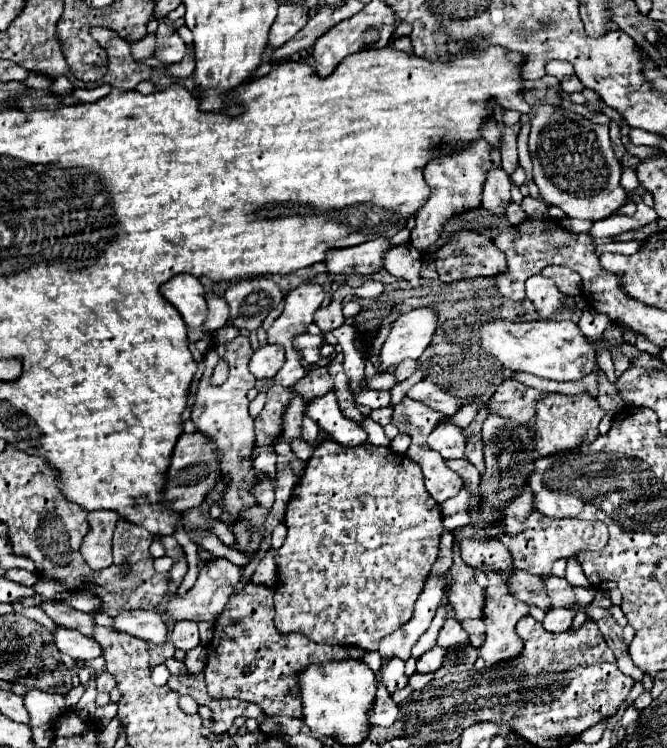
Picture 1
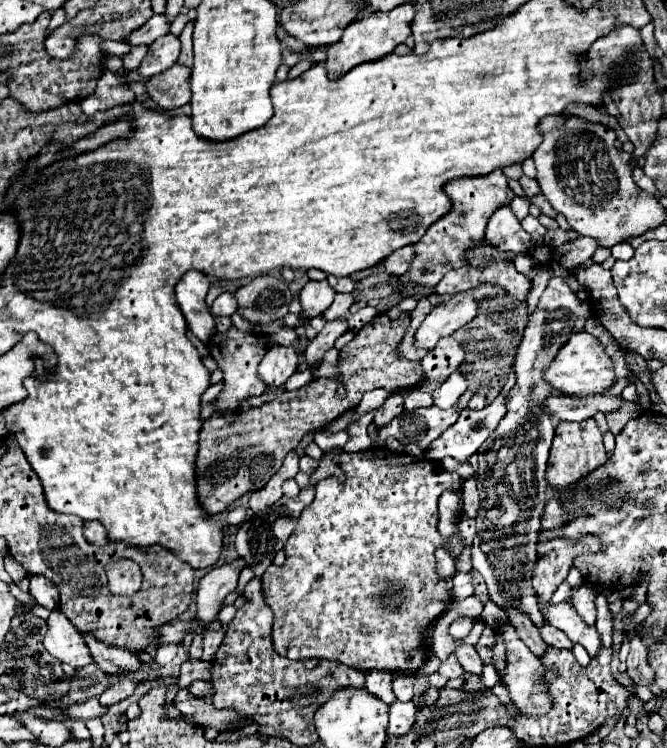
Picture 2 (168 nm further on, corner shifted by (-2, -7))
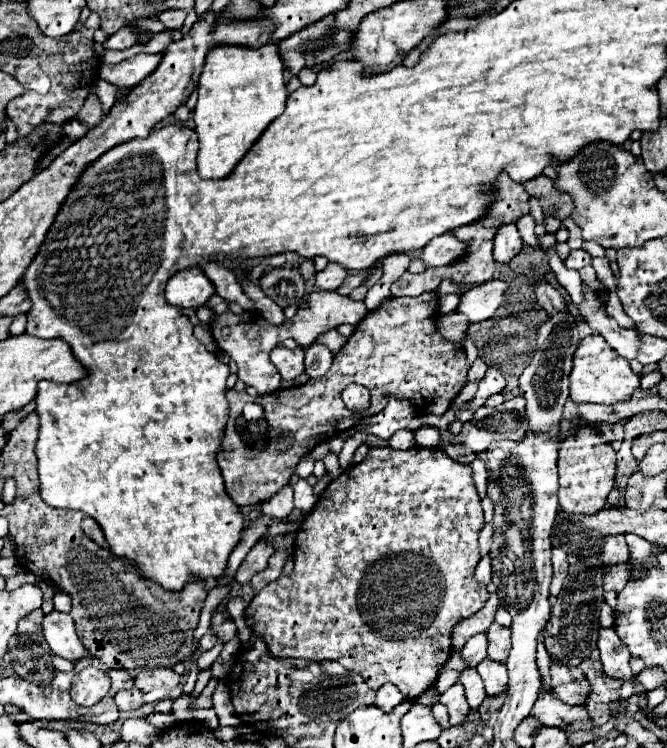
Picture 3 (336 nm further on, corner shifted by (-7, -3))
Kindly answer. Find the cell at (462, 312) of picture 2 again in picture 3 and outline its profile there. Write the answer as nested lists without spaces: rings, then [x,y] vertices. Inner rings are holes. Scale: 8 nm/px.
[[[489,280],[479,286],[473,286],[465,294],[461,294],[457,312],[465,314],[471,322],[487,320],[501,306],[505,292],[507,292],[507,282],[503,280]]]

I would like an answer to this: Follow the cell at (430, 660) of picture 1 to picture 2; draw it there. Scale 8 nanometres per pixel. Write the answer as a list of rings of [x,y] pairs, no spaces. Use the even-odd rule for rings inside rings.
[[[448,656],[442,664],[440,664],[440,668],[438,668],[438,674],[440,676],[446,676],[446,678],[456,678],[456,676],[462,676],[462,666],[460,666],[460,662],[454,658],[454,656]]]

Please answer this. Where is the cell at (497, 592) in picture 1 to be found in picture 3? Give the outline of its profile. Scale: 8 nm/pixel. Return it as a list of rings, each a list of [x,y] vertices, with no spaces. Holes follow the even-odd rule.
[[[541,692],[537,704],[533,706],[533,716],[537,716],[543,726],[555,726],[569,732],[569,724],[581,724],[581,730],[593,730],[591,716],[585,708],[573,708],[555,698],[553,692]]]

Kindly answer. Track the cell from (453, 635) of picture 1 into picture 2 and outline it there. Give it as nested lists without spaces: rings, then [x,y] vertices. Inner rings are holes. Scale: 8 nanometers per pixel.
[[[460,644],[460,646],[456,646],[454,648],[454,656],[458,658],[458,662],[462,664],[462,668],[466,670],[466,672],[472,672],[472,674],[482,674],[482,660],[480,660],[480,656],[476,654],[476,650],[474,650],[474,646],[470,646],[470,644]]]

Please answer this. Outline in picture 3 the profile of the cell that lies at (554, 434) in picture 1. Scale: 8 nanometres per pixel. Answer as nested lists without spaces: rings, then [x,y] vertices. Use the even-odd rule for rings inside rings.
[[[579,428],[577,434],[559,444],[559,506],[567,514],[593,514],[605,508],[607,496],[615,480],[615,454],[611,444],[601,442],[601,434],[593,428]]]

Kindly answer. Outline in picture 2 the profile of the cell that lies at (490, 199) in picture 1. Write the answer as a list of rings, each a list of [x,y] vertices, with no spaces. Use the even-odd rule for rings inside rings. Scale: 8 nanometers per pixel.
[[[510,204],[496,208],[486,226],[486,240],[500,250],[510,252],[526,252],[530,244],[530,234],[522,230],[516,214],[512,212]]]

